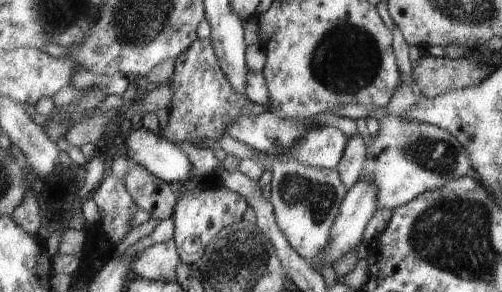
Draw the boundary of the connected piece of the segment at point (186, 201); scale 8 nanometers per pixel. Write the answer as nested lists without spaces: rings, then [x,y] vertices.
[[[214,185],[210,189],[203,189],[203,191],[187,190],[183,197],[178,199],[171,217],[175,224],[175,236],[172,241],[175,241],[181,262],[186,265],[197,264],[215,235],[231,223],[242,221],[247,207],[249,205],[243,195],[222,186]]]

